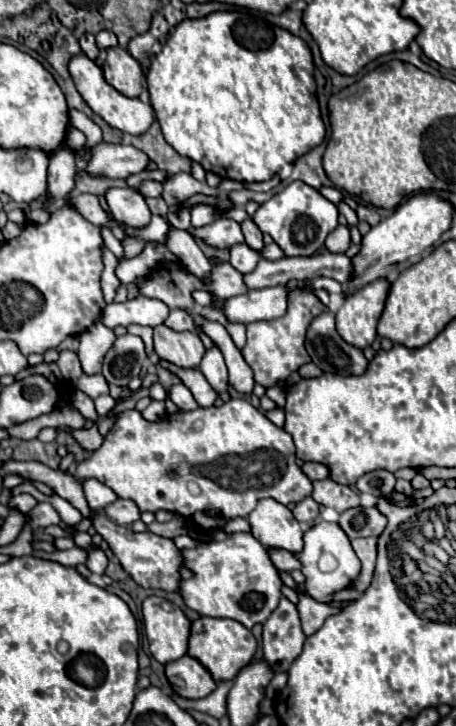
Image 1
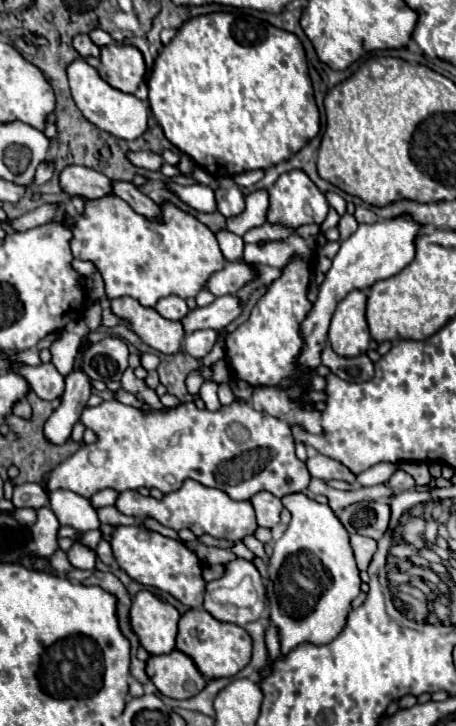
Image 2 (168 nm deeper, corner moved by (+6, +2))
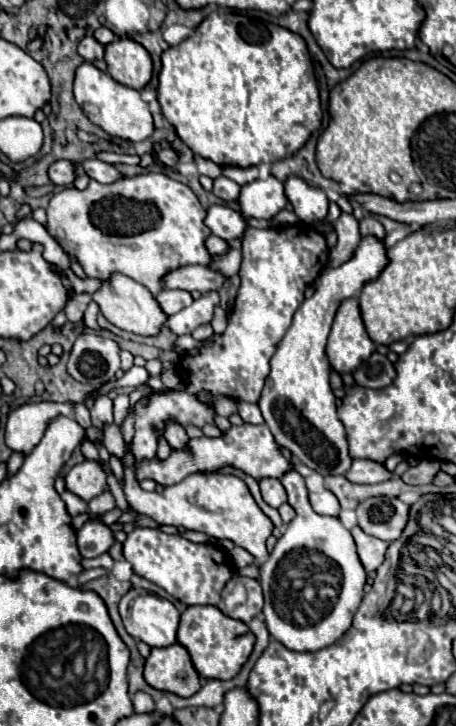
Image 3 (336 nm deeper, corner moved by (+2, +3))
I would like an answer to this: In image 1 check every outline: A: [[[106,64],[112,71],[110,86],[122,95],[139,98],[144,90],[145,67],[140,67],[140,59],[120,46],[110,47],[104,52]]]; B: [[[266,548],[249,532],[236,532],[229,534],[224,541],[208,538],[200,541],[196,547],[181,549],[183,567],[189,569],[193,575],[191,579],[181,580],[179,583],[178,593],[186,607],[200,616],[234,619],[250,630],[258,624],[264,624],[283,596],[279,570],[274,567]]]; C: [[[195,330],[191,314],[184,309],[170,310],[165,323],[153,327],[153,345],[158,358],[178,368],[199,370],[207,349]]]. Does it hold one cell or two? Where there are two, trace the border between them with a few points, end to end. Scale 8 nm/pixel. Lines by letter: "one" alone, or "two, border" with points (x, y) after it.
A: one
B: one
C: two, border (163, 324), (173, 330), (194, 331)

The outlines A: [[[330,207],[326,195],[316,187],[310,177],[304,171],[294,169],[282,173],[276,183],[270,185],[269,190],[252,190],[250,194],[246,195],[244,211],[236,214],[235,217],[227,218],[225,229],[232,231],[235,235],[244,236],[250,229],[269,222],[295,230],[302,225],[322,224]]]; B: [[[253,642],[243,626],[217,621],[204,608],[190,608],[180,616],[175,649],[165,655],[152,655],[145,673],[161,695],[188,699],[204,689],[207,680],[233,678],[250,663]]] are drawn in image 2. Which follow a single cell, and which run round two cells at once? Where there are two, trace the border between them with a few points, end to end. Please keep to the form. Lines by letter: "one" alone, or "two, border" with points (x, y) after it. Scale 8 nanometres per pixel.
A: two, border (269, 190), (269, 205), (266, 212), (267, 221)
B: two, border (175, 648), (183, 652), (207, 679)

